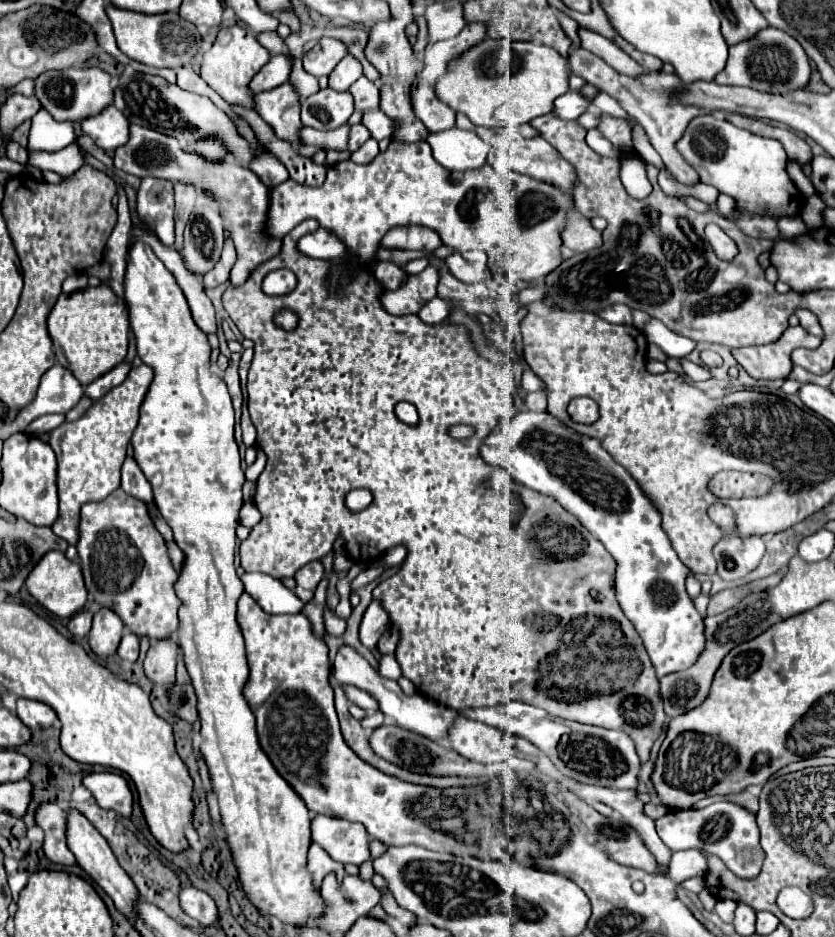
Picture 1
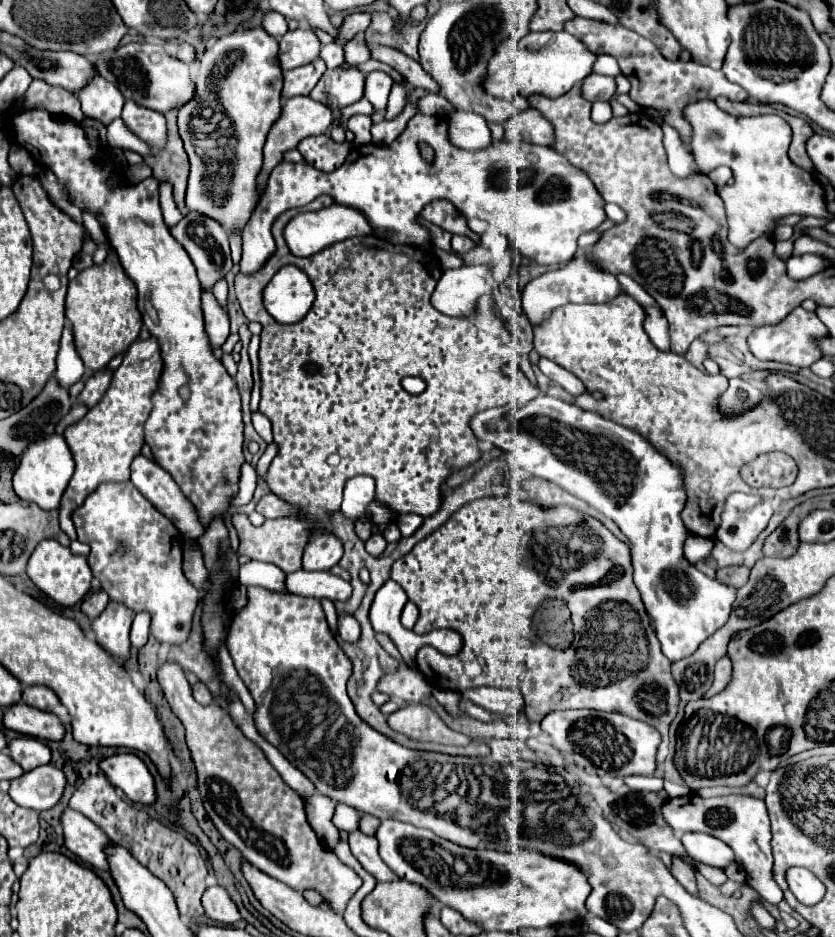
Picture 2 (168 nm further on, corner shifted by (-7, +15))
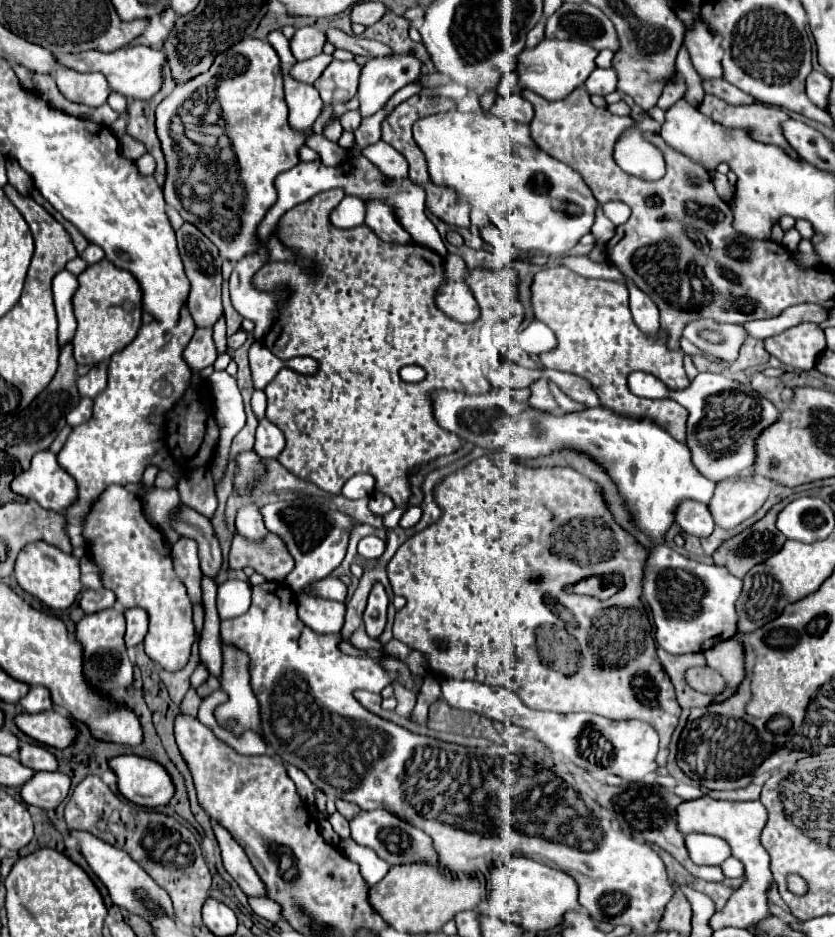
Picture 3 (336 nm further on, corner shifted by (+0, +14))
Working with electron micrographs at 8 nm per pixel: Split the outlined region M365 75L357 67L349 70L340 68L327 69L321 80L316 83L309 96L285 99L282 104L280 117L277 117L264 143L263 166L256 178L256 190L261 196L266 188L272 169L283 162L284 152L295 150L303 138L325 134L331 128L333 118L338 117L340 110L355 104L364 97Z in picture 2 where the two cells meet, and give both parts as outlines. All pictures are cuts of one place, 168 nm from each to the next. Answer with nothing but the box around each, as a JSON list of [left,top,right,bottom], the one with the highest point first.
[[309,67,365,117],[256,96,333,196]]

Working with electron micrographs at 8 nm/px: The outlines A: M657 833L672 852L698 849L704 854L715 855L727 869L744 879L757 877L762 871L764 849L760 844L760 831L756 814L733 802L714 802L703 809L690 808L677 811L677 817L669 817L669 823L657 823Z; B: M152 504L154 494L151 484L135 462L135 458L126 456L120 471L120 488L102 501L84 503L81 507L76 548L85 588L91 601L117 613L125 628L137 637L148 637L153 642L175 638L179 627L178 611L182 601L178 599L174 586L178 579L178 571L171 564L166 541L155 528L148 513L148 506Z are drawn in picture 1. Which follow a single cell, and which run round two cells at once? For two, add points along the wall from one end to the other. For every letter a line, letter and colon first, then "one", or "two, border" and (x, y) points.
A: one
B: two, border (119, 488), (134, 498), (148, 505)

